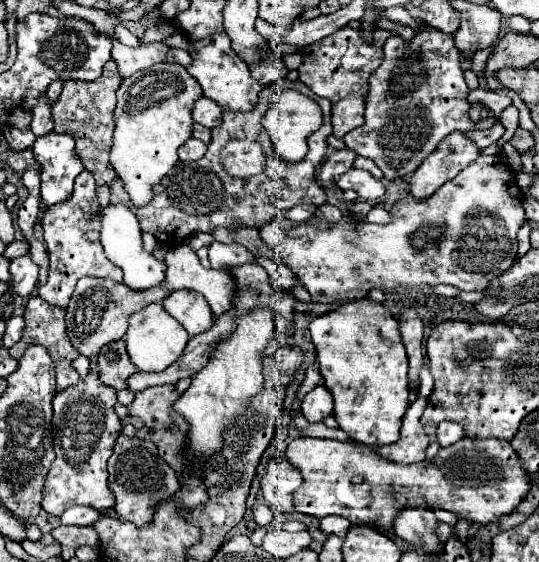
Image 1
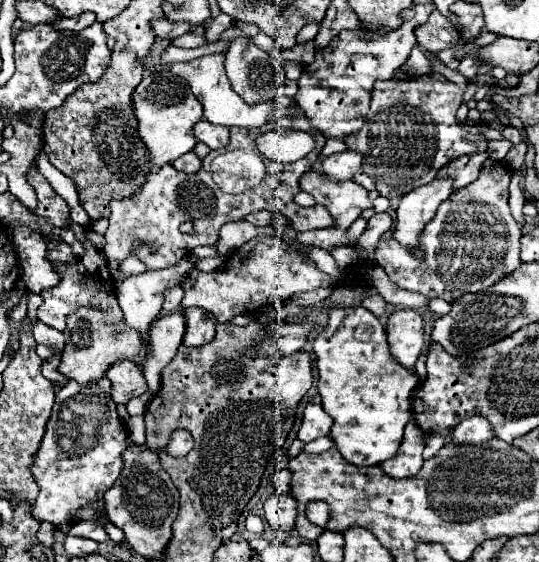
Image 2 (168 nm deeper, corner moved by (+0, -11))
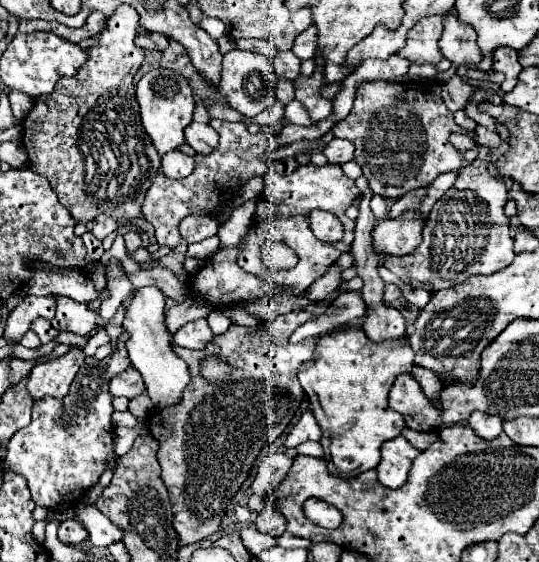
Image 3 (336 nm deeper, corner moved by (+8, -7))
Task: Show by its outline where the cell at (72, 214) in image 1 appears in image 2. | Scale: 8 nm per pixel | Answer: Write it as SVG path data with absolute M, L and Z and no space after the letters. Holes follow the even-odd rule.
M83 243L83 245L87 249L85 257L79 257L73 265L55 263L57 271L61 273L61 283L49 291L43 291L43 305L37 311L37 319L41 323L47 323L49 327L53 327L57 331L65 329L67 315L71 315L71 311L75 311L79 307L99 307L99 311L103 311L105 323L119 323L123 319L121 307L115 299L111 275L107 269L107 257L97 247L93 247L89 243Z

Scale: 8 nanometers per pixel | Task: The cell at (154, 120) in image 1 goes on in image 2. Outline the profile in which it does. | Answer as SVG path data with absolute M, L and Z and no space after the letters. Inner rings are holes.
M155 71L143 77L133 93L135 115L139 119L139 135L147 145L149 159L153 167L163 167L173 163L177 157L193 151L197 139L193 135L193 125L203 119L203 105L191 95L187 81L171 71Z

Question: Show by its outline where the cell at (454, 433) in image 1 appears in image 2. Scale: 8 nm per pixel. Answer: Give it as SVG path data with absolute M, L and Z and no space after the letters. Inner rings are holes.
M479 417L465 419L453 431L453 441L457 443L485 443L493 437L495 433L491 431L491 425L487 423L487 419L479 419Z

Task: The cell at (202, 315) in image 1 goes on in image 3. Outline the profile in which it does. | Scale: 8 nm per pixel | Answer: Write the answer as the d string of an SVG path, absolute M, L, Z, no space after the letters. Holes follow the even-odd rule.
M197 319L191 321L187 325L183 325L175 335L173 341L179 347L187 347L187 349L205 349L205 345L213 339L213 331L207 325L207 319Z

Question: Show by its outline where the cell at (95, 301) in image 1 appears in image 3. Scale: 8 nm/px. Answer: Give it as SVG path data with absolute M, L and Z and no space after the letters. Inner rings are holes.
M71 347L65 355L53 361L35 365L27 381L27 389L33 395L33 399L41 399L45 395L65 397L79 367L85 365L85 359L87 357L79 347Z

